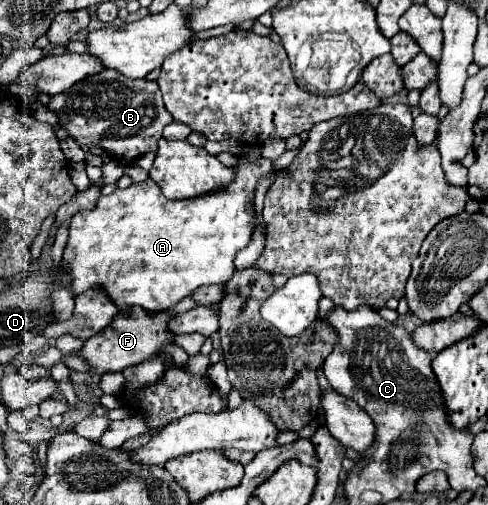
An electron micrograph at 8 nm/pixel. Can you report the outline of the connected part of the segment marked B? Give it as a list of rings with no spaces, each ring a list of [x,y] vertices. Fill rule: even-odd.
[[[110,69],[90,75],[70,89],[52,95],[46,107],[56,113],[58,123],[76,143],[82,147],[100,147],[120,165],[132,165],[144,153],[156,151],[162,129],[172,123],[156,81],[128,79]]]

